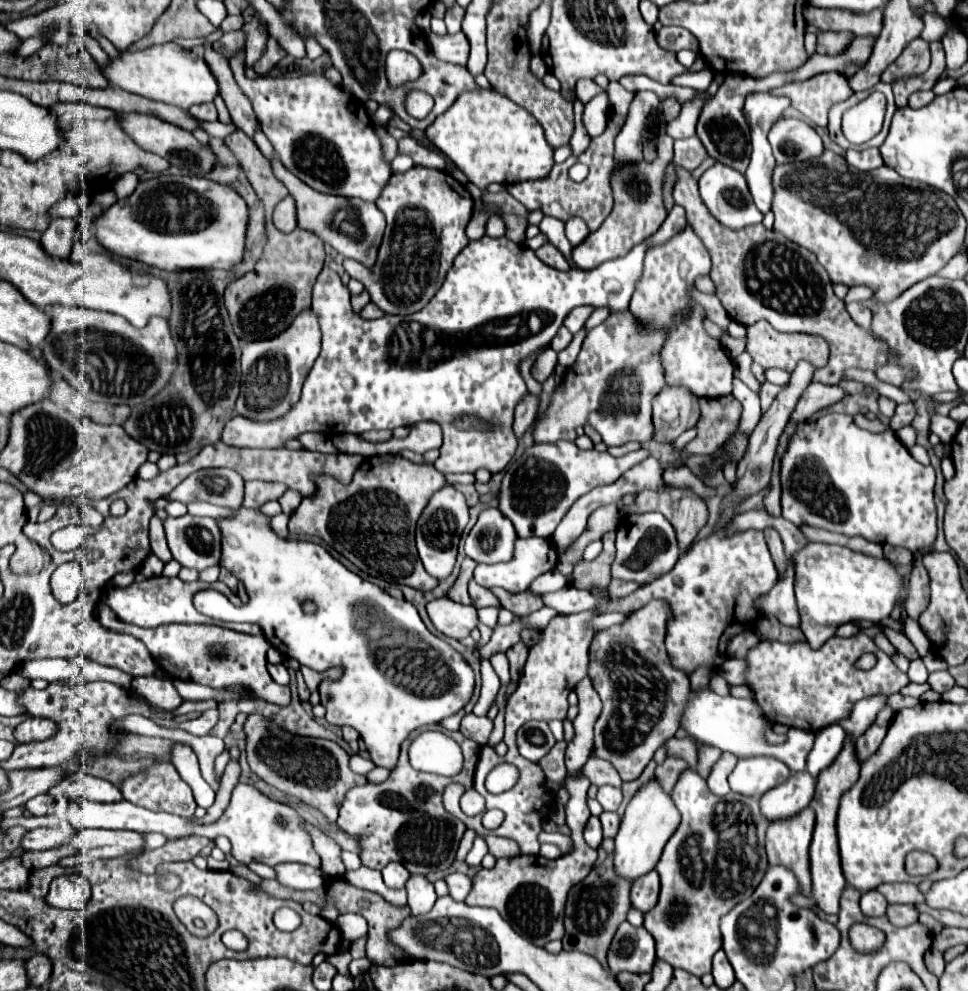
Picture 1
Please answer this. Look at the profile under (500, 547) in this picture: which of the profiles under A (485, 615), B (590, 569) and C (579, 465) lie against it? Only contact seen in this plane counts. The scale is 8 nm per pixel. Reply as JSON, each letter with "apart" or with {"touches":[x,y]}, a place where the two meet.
{"A":"apart","B":"apart","C":{"touches":[509,519]}}

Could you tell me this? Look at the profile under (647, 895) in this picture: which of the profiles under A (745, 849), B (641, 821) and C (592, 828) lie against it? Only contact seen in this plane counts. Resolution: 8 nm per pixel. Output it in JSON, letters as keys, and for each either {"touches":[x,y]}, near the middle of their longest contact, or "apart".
{"A":{"touches":[658,893]},"B":{"touches":[643,876]},"C":"apart"}

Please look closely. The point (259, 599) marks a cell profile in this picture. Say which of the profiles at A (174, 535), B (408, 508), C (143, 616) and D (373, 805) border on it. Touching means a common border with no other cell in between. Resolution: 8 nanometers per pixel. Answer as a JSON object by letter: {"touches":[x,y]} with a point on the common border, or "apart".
{"A":{"touches":[221,540]},"B":{"touches":[300,538]},"C":{"touches":[220,619]},"D":{"touches":[398,754]}}

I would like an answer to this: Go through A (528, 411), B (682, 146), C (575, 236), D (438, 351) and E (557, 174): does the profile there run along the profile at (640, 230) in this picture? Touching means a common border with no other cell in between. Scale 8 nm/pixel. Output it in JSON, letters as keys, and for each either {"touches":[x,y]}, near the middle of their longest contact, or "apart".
{"A":"apart","B":{"touches":[673,150]},"C":{"touches":[583,240]},"D":{"touches":[622,255]},"E":{"touches":[612,199]}}

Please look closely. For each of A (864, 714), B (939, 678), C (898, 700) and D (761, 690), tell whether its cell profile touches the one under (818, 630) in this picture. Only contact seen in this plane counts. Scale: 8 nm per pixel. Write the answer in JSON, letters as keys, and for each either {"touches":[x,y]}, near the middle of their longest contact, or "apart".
{"A":"apart","B":"apart","C":"apart","D":{"touches":[821,644]}}

